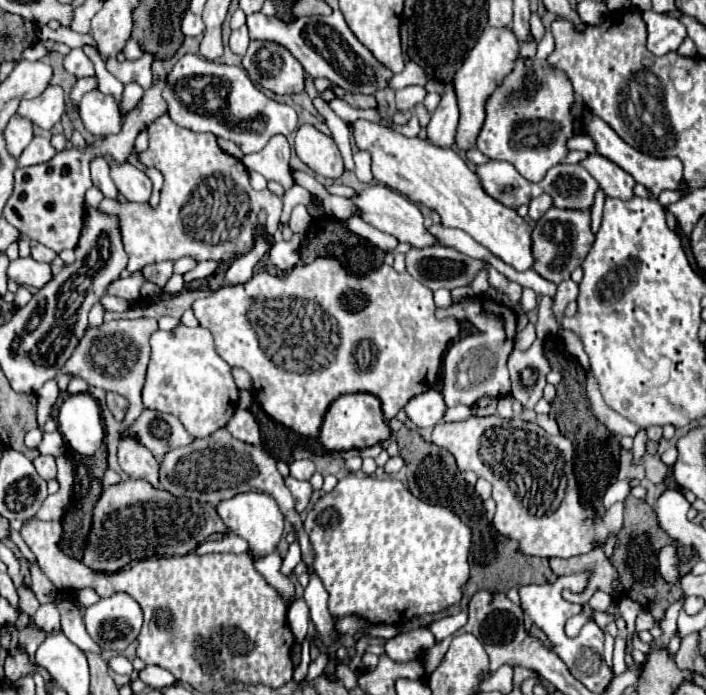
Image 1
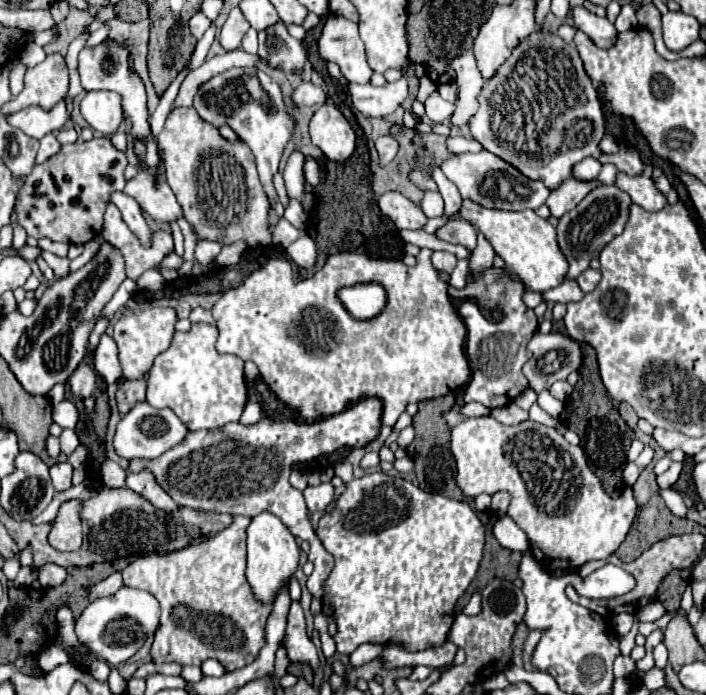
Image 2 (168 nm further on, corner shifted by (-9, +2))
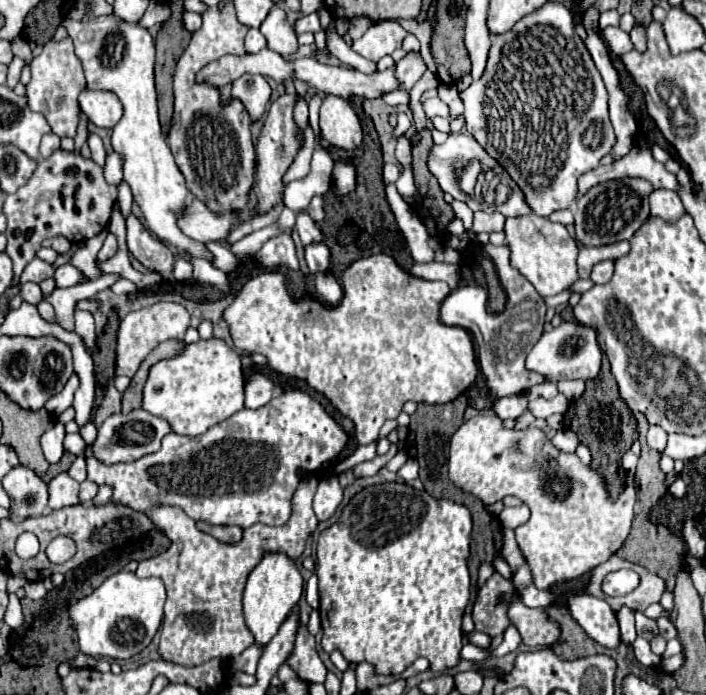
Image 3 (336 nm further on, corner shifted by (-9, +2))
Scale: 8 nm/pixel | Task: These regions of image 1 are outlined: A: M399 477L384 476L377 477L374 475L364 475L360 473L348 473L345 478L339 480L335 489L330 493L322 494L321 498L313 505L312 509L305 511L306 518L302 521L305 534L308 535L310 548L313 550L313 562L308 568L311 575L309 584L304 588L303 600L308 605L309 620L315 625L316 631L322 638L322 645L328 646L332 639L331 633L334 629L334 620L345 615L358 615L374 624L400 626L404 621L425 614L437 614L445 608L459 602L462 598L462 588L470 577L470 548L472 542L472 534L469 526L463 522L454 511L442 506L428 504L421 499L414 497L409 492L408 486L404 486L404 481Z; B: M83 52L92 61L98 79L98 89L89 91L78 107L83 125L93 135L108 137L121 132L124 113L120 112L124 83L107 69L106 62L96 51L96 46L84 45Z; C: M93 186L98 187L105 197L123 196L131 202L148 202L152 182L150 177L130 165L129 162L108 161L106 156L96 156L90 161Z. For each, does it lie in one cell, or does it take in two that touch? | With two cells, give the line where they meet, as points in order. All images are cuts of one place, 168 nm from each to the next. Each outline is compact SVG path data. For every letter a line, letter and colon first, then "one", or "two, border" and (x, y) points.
A: two, border (309, 566), (326, 590), (327, 607), (333, 620)
B: two, border (98, 90), (108, 94), (118, 105)
C: two, border (109, 161), (107, 163), (109, 176), (119, 194)

